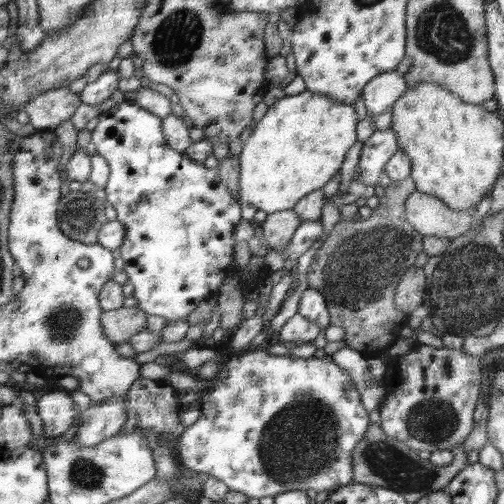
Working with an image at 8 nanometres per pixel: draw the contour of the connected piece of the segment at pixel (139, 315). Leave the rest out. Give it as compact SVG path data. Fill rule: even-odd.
M138 304L133 307L122 307L106 311L103 325L107 335L117 343L130 342L133 336L148 328L150 313L141 309Z

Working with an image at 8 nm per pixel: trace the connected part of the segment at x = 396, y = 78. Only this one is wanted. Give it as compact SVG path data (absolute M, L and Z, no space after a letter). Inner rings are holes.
M395 70L375 76L362 92L367 112L376 115L388 110L408 88L405 78Z

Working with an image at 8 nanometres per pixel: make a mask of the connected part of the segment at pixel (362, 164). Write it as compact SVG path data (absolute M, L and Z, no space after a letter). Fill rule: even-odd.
M394 129L377 130L364 141L356 178L365 185L378 184L378 176L386 170L388 160L399 150L398 136Z

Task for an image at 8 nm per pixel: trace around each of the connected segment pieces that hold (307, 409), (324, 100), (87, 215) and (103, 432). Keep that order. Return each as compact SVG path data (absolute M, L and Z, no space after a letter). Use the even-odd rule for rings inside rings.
M253 349L240 352L228 364L229 376L225 380L214 381L215 387L212 392L207 392L201 396L202 415L193 426L188 428L181 436L178 444L178 458L188 474L200 476L215 476L223 480L231 490L242 492L250 499L260 499L263 497L278 496L281 492L289 490L315 490L317 493L326 490L336 491L341 486L346 486L353 482L352 472L352 452L363 440L368 429L368 412L360 404L360 394L354 390L352 380L344 374L344 370L337 366L331 356L325 355L323 358L315 357L299 358L290 356L278 356L268 353L266 350Z
M305 90L299 94L285 95L276 101L257 122L256 129L243 139L239 157L240 204L248 203L268 215L292 209L300 199L320 190L340 174L348 149L357 141L358 115L354 104L338 101L320 93Z
M95 190L88 193L79 191L69 191L59 204L59 215L61 228L68 236L85 243L98 243L99 234L110 222L106 216L106 208L109 202L106 199L96 198Z
M130 392L116 395L81 412L81 425L76 438L82 447L102 445L123 432L128 418L128 394Z

